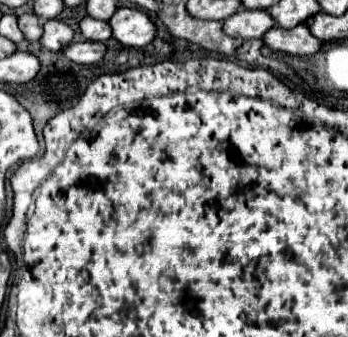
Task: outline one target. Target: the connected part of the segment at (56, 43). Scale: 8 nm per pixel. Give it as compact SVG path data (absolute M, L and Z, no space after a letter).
M47 19L43 21L43 35L39 43L49 51L59 51L61 47L73 41L73 29L65 25L61 19Z

